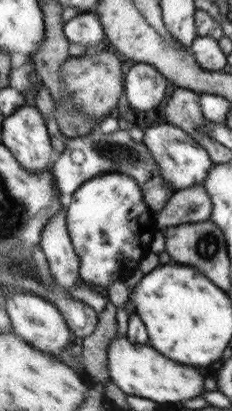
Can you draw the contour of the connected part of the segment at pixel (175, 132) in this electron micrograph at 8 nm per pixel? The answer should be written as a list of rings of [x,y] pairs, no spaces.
[[[166,122],[162,126],[147,128],[143,136],[144,144],[156,159],[161,175],[175,190],[202,185],[210,167],[213,165],[208,152],[200,146],[186,131]]]

